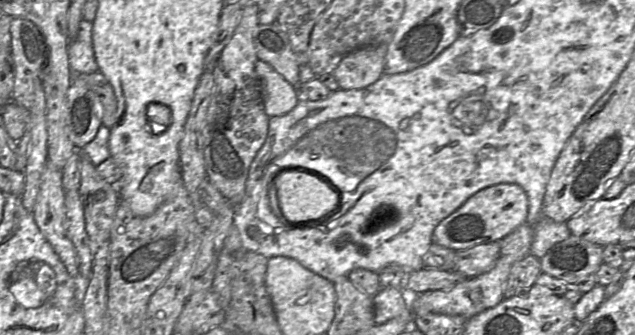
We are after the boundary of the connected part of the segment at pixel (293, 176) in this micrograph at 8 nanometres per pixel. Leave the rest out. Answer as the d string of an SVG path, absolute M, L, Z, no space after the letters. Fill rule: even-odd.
M298 169L284 170L276 176L273 186L276 189L281 211L291 224L312 222L322 215L336 212L339 206L340 194L324 176L311 175Z

